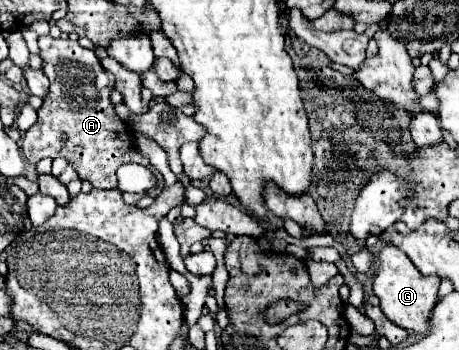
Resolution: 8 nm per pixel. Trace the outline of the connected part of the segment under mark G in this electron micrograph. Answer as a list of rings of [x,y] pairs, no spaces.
[[[384,246],[378,254],[378,274],[374,278],[374,294],[380,298],[380,308],[396,326],[414,334],[428,334],[430,314],[438,302],[440,278],[424,276],[412,260],[396,246]]]

